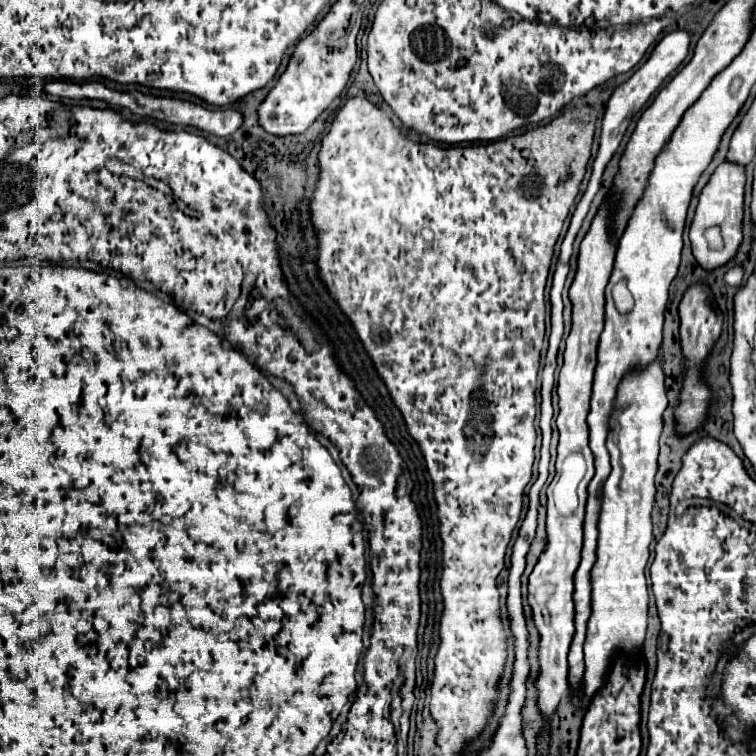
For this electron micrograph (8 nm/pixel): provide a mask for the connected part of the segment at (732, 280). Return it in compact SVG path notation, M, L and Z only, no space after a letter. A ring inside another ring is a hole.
M732 266L726 274L724 274L724 280L732 286L742 286L742 280L744 280L744 268L742 266Z

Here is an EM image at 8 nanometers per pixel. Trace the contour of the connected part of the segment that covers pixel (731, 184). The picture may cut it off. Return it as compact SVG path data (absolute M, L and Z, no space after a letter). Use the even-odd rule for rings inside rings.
M724 160L714 174L710 176L710 182L704 186L702 194L700 194L700 202L692 220L692 228L690 228L690 242L692 242L692 252L694 258L698 260L698 264L706 270L718 268L722 264L726 264L738 250L740 242L742 242L742 210L744 210L744 184L746 184L746 174L744 168L740 164L728 162ZM708 226L720 226L722 228L722 236L724 236L724 248L722 250L710 250L704 238L704 230Z

